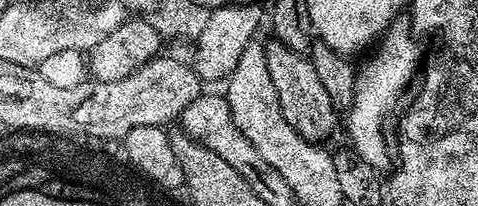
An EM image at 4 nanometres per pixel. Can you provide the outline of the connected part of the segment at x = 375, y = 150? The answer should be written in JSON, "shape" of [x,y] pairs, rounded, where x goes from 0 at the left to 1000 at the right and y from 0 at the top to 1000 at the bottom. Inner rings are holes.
{"shape":[[[851,92],[822,97],[791,228],[776,257],[780,272],[762,316],[751,316],[745,359],[741,476],[724,529],[724,621],[728,602],[728,660],[736,675],[732,714],[789,825],[803,825],[812,796],[812,757],[816,796],[816,699],[814,684],[812,699],[803,684],[803,578],[810,573],[812,539],[835,495],[837,461],[851,437],[870,325],[872,350],[881,325],[879,233],[870,218],[868,184],[872,189]]]}

